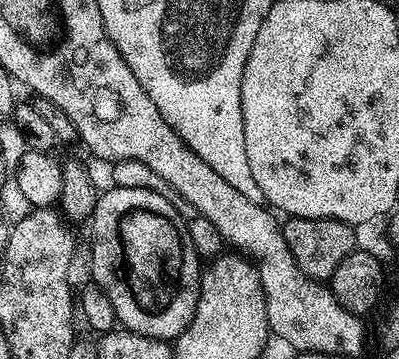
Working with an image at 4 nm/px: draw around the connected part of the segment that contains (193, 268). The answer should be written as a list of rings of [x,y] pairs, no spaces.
[[[144,188],[103,189],[94,205],[94,216],[90,226],[90,274],[93,285],[99,286],[112,300],[119,323],[125,329],[140,336],[177,340],[192,324],[196,304],[200,296],[199,251],[195,239],[186,231],[183,211],[177,210],[169,198],[160,196],[155,190]]]

